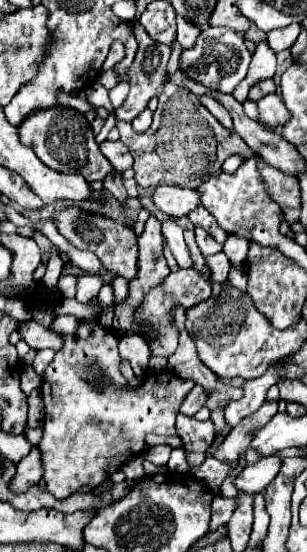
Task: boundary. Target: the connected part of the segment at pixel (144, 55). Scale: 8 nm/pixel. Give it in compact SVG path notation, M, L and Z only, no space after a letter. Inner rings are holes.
M139 23L135 25L135 39L137 39L137 43L139 43L139 49L137 49L137 55L135 55L135 59L133 59L129 71L127 71L127 79L129 79L129 87L131 87L131 89L129 89L129 95L127 95L127 99L123 101L123 105L121 105L119 109L115 109L117 121L133 121L133 119L147 107L147 103L161 93L161 89L163 89L165 81L167 81L167 75L169 75L169 73L167 73L167 63L169 63L171 47L153 41L153 39L147 35L145 27L139 25Z

